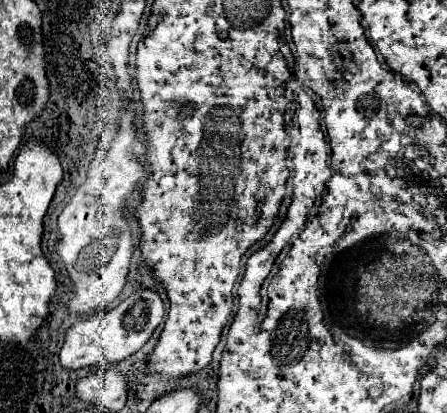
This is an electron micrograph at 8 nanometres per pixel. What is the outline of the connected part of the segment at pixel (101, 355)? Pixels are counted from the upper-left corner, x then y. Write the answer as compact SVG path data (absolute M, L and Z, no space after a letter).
M138 289L134 295L124 299L112 311L80 319L76 325L72 325L60 349L60 365L66 367L68 371L94 365L116 365L126 357L130 357L132 353L136 353L150 339L152 331L160 325L162 317L164 317L164 303L160 295L150 289Z

